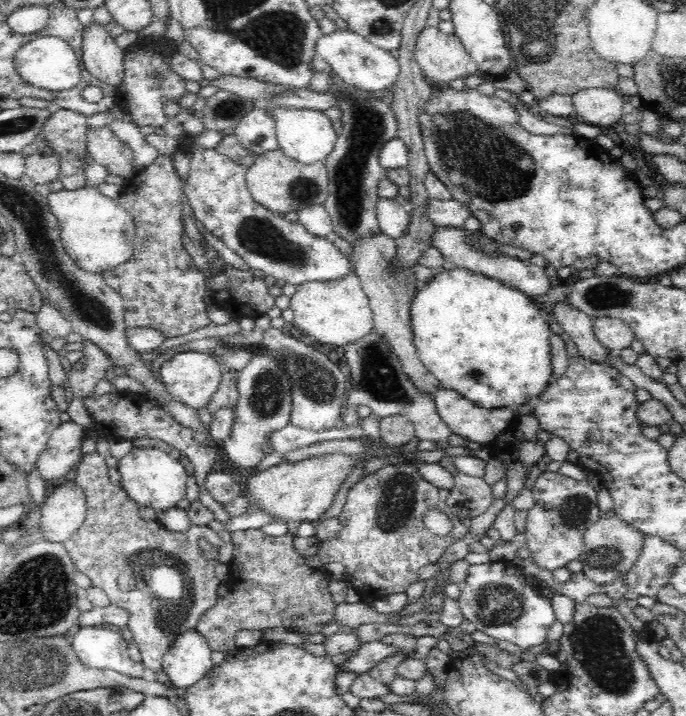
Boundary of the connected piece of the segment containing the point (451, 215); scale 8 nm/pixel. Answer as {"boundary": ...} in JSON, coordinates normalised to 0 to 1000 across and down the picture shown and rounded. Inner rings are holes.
{"boundary":[[[624,277],[618,300],[630,306],[634,316],[672,318],[676,309],[688,302],[688,297],[685,297],[685,292],[679,286],[665,278],[649,281]]]}

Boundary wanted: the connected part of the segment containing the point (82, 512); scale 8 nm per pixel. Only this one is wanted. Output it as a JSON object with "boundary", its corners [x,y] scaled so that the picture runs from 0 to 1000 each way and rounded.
{"boundary":[[[99,672],[66,696],[58,712],[58,753],[92,760],[120,735],[127,719],[127,698],[122,686]]]}

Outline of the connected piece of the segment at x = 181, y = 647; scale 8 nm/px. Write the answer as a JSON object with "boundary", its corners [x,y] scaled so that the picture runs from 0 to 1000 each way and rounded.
{"boundary":[[[284,877],[257,891],[235,930],[259,969],[271,968],[308,934],[306,911],[300,892]]]}

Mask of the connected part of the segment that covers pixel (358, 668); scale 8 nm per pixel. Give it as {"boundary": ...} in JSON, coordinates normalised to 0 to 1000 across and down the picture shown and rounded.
{"boundary":[[[542,895],[528,898],[522,904],[522,908],[516,911],[507,922],[499,926],[497,932],[493,932],[494,937],[510,937],[523,941],[534,940],[545,930],[551,927],[554,922],[571,916],[571,913],[583,913],[586,906],[574,901],[558,898],[557,895]]]}

